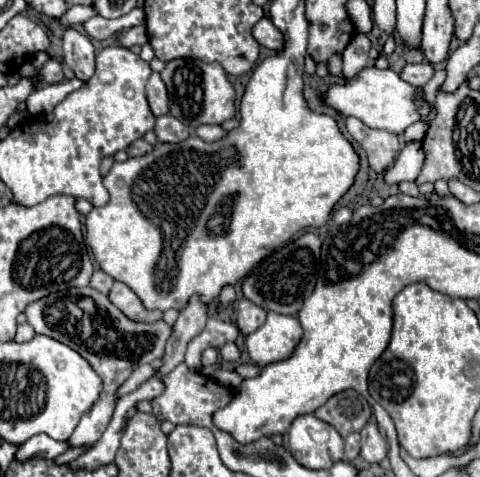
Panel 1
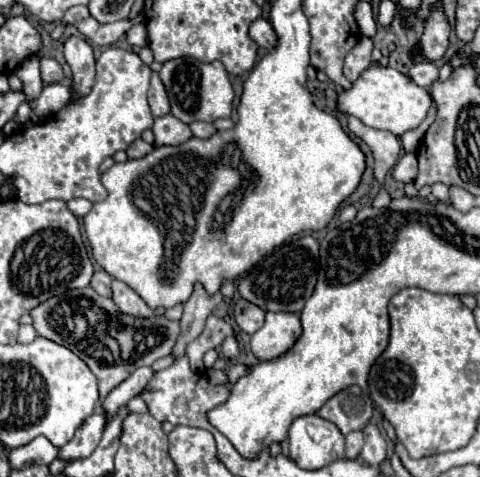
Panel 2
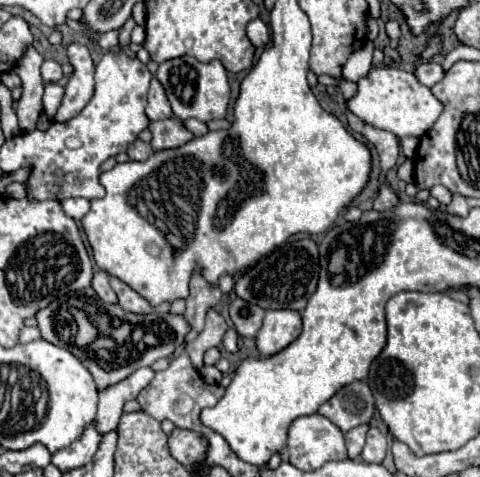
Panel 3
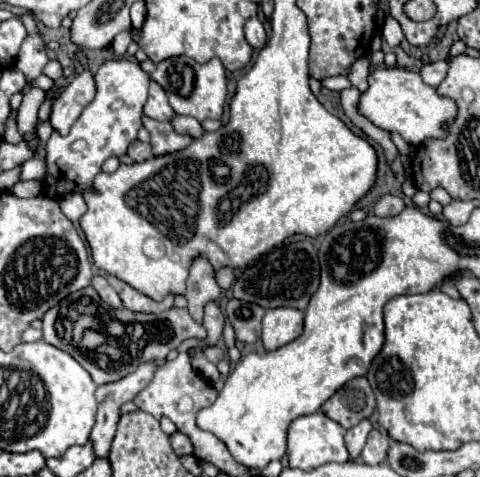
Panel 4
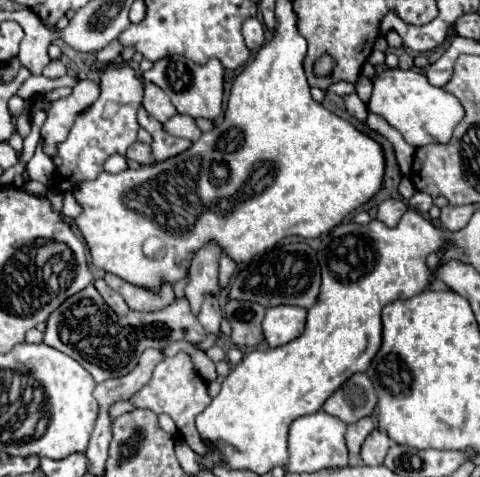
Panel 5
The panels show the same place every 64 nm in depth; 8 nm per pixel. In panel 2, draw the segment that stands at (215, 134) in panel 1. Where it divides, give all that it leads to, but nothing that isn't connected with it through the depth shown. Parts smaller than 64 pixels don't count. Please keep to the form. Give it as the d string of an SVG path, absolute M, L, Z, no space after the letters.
M194 122L192 124L192 134L196 138L208 138L208 136L216 134L216 128L214 128L214 124L208 124L208 122Z

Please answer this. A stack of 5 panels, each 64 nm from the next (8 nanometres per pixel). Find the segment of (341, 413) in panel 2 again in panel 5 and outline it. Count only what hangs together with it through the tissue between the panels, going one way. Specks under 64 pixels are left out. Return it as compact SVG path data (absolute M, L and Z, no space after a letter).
M366 374L350 376L322 406L330 416L340 418L344 424L354 424L364 416L370 416L376 406L376 394Z

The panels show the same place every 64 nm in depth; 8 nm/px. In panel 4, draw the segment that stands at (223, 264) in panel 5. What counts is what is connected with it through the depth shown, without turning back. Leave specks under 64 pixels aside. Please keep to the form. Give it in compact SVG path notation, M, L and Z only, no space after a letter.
M222 268L218 274L216 274L216 282L222 290L228 290L232 284L234 284L234 270L232 268Z

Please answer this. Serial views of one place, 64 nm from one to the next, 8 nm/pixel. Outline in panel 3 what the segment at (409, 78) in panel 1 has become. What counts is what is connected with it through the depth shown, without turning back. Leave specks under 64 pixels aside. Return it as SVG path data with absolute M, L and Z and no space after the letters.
M424 62L424 64L420 64L420 66L414 70L414 76L420 80L420 84L424 84L424 86L430 88L430 86L434 86L436 82L442 80L444 72L442 72L440 64L436 64L436 62Z

